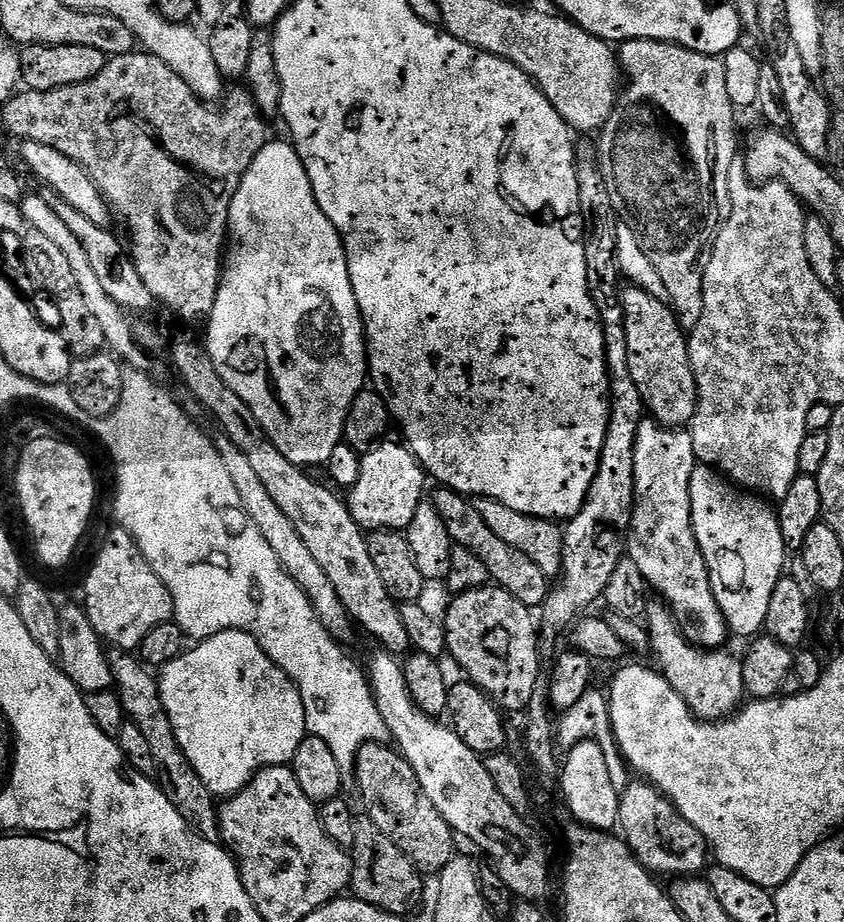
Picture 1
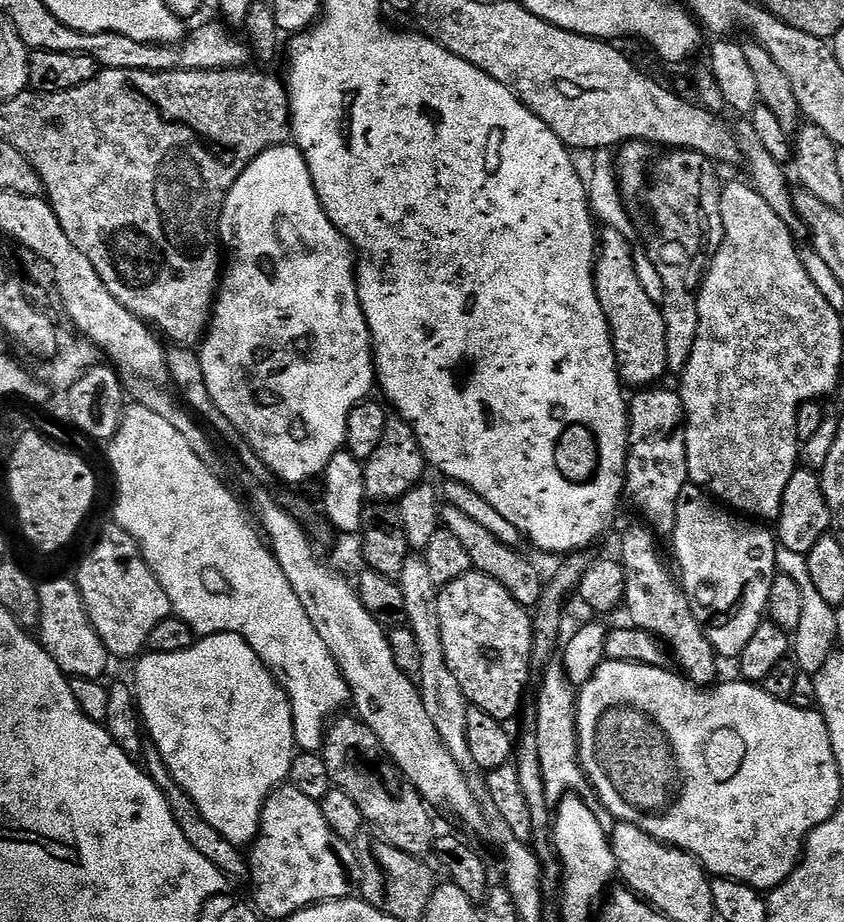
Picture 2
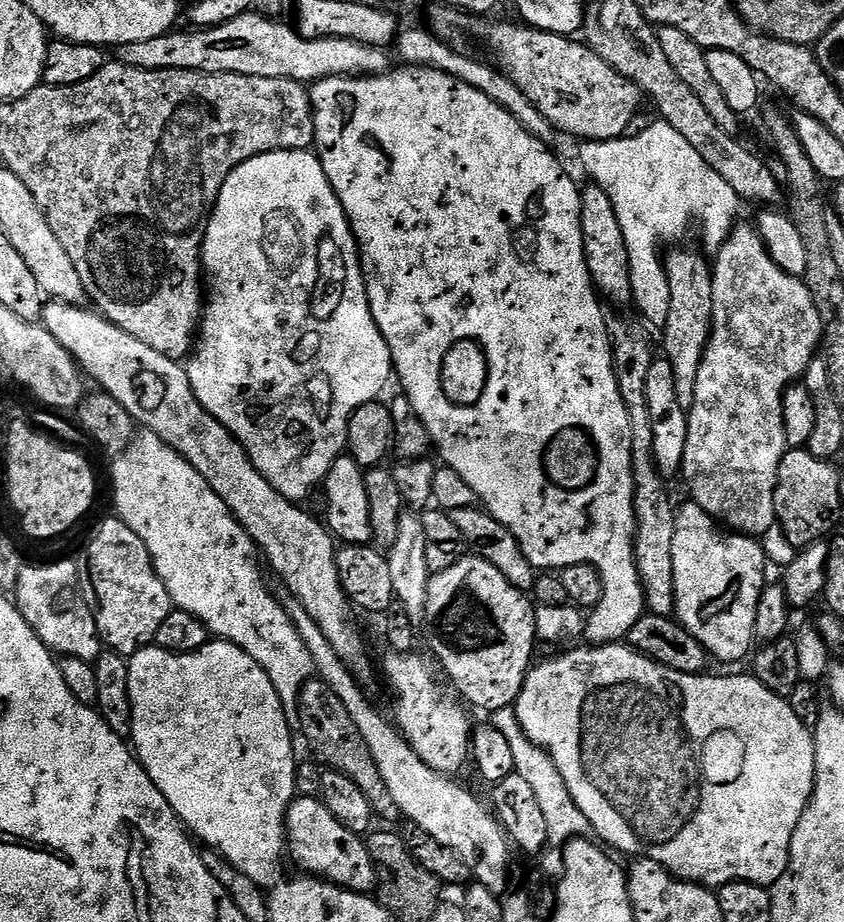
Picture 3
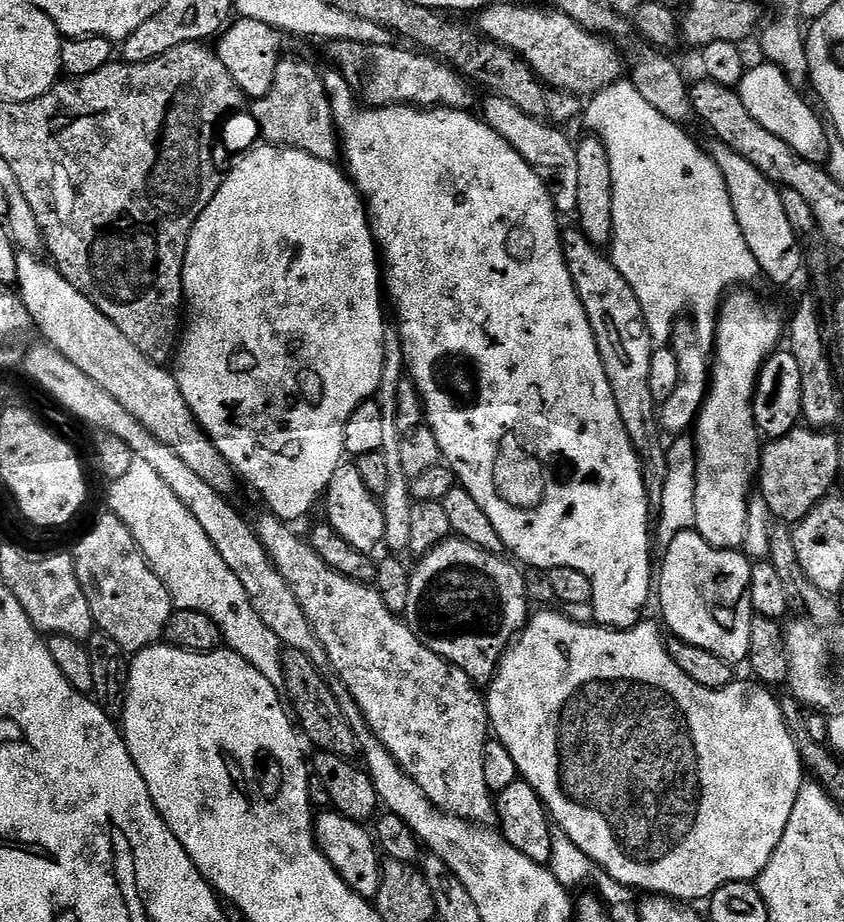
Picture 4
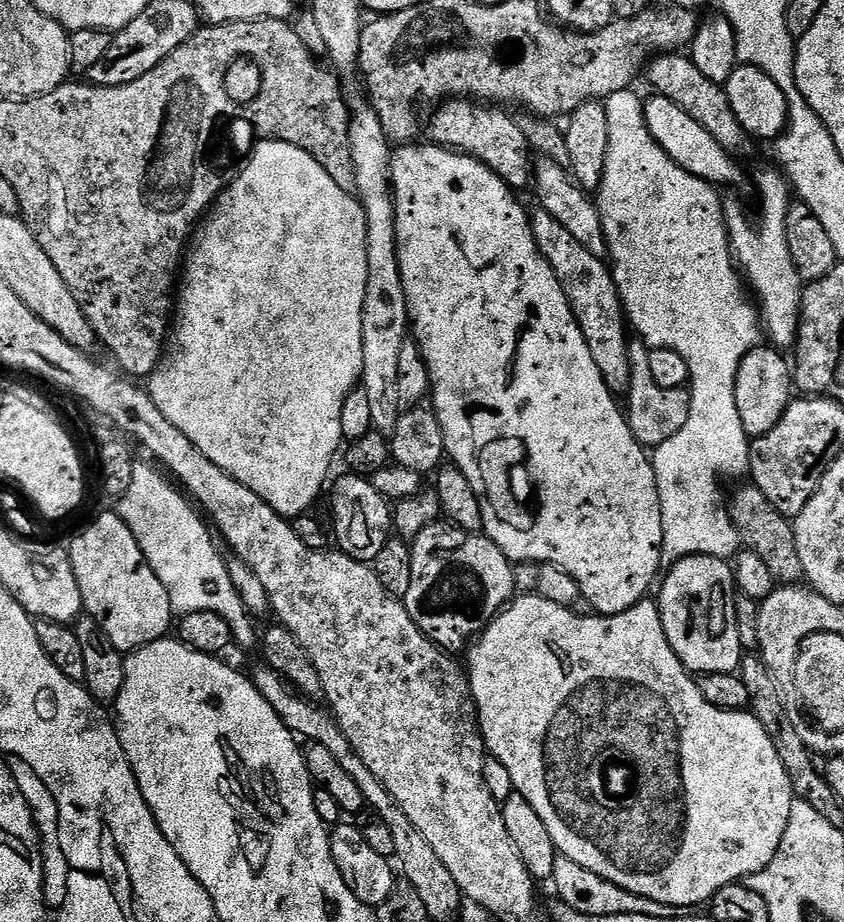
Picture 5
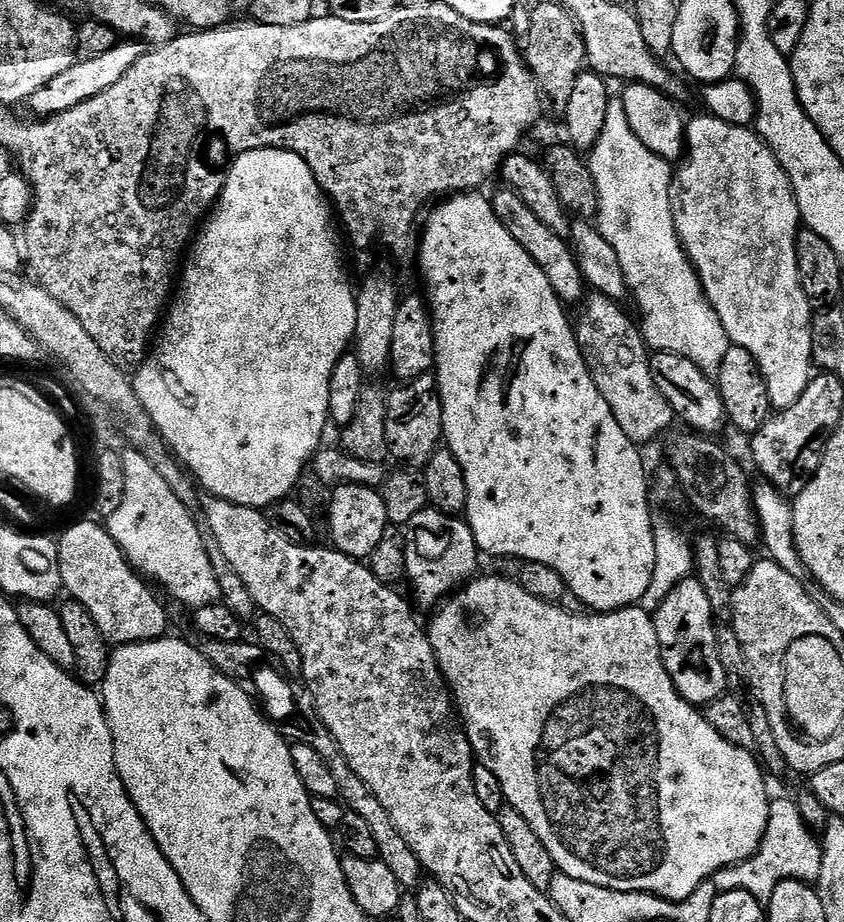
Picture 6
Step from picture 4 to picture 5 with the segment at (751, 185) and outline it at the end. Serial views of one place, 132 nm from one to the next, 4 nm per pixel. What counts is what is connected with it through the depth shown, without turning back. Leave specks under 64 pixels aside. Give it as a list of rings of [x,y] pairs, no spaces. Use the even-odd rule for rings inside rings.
[[[659,94],[647,97],[644,121],[652,137],[666,150],[672,161],[690,174],[705,178],[716,176],[717,185],[743,182],[744,172],[736,165],[737,157],[731,151],[724,149],[684,108],[679,108],[677,104],[670,102],[670,98]]]

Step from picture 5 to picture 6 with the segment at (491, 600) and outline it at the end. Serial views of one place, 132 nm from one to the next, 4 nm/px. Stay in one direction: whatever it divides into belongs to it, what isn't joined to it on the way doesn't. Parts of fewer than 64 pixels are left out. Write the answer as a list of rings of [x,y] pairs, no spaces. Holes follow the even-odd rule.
[[[435,507],[423,508],[411,522],[406,573],[407,579],[412,579],[412,588],[416,591],[415,603],[420,603],[424,608],[433,607],[432,609],[473,579],[482,559],[480,547],[476,545],[476,536],[467,519],[460,517],[459,520],[456,517],[459,515]]]

